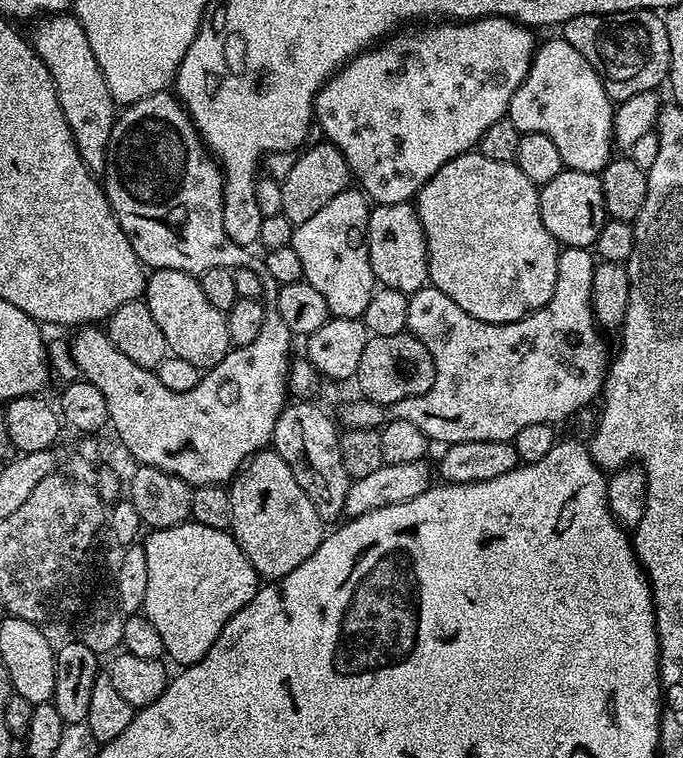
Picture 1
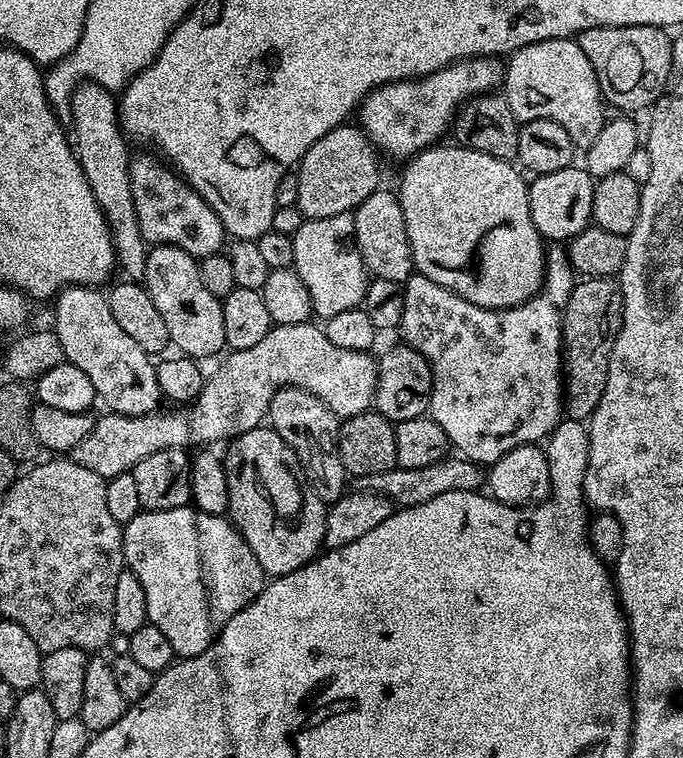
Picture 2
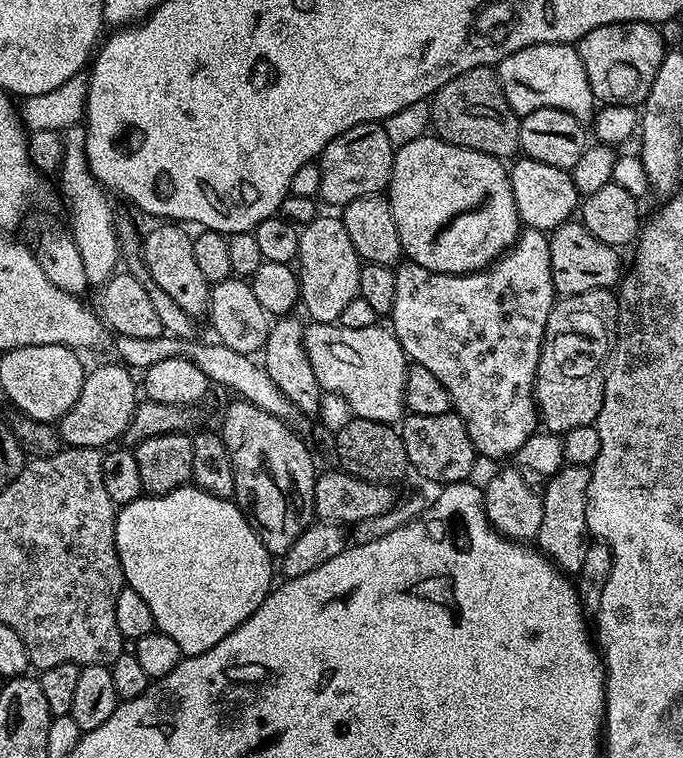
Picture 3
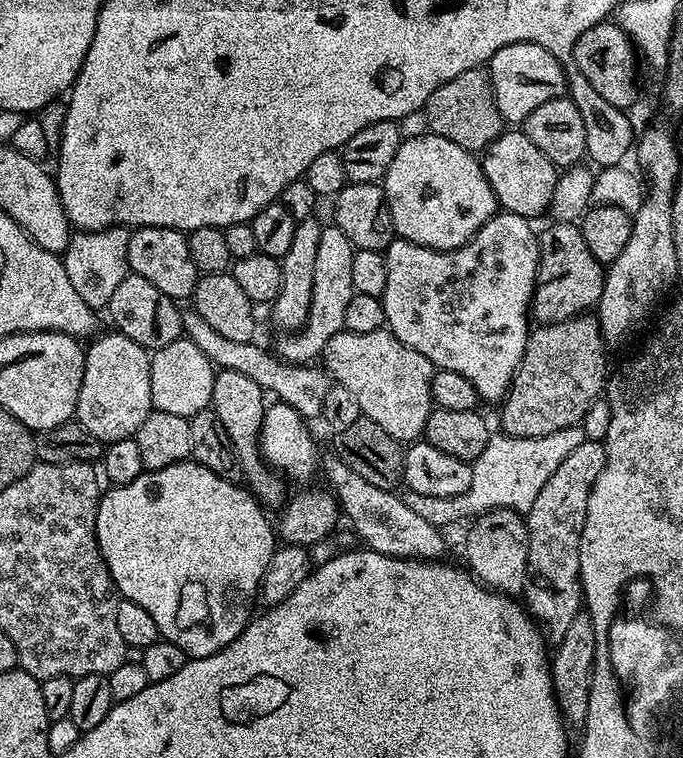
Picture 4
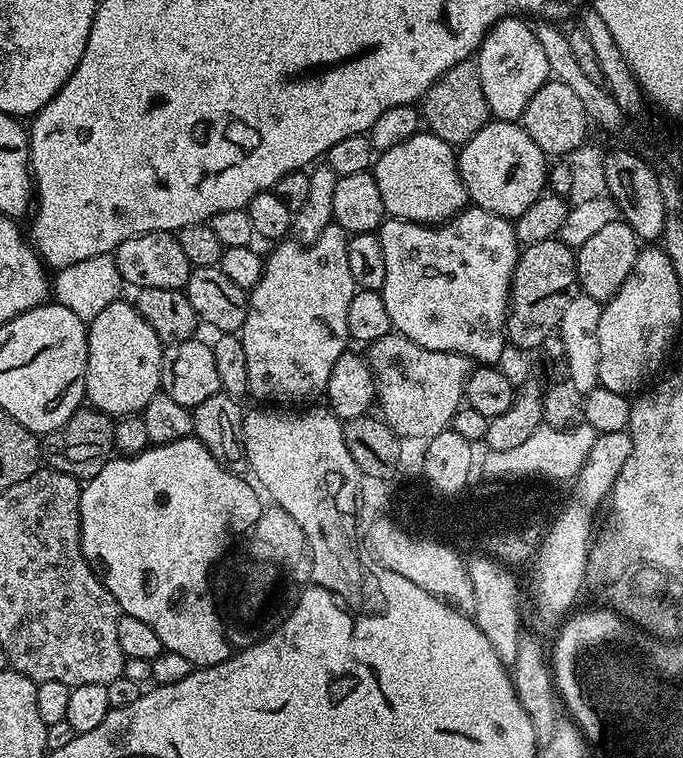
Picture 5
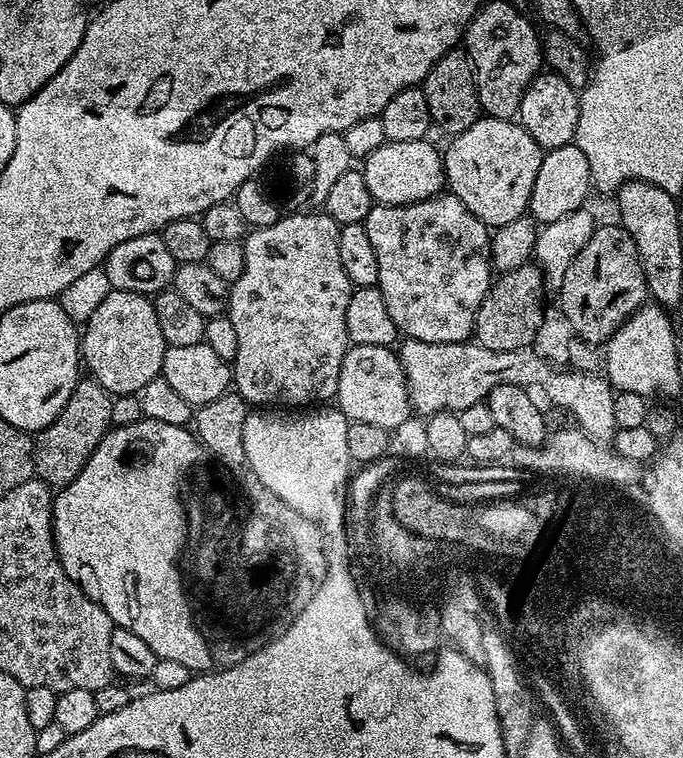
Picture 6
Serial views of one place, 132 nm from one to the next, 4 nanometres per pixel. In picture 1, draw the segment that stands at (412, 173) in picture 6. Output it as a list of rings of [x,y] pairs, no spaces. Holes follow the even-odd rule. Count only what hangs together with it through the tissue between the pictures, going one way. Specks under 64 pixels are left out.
[[[478,150],[464,152],[446,162],[446,166],[442,166],[442,170],[438,170],[426,186],[422,186],[414,207],[422,222],[428,247],[431,287],[454,298],[466,314],[482,322],[505,324],[521,320],[550,302],[558,278],[561,245],[542,222],[540,188],[522,174],[517,164],[494,162],[494,158],[486,158]]]

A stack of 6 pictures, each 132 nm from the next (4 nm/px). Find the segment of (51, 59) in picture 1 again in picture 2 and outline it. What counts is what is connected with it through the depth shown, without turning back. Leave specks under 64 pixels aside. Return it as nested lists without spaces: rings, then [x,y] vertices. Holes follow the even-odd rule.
[[[91,82],[78,84],[72,95],[71,112],[70,140],[74,145],[78,162],[82,166],[82,174],[86,174],[86,182],[90,182],[90,190],[94,190],[94,198],[98,198],[98,206],[106,218],[106,226],[112,235],[112,244],[116,247],[119,271],[124,271],[129,281],[143,281],[149,245],[145,243],[142,232],[139,230],[136,197],[131,192],[128,173],[129,141],[120,127],[117,97],[107,88]]]

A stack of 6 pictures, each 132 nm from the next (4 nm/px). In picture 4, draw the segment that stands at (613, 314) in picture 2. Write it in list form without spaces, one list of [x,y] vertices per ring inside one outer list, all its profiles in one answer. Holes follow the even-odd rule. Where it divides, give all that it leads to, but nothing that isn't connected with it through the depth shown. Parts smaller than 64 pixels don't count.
[[[592,314],[572,316],[568,320],[559,320],[553,324],[533,327],[528,334],[526,350],[522,354],[520,369],[514,374],[508,395],[504,397],[500,408],[502,432],[508,436],[522,439],[534,439],[542,435],[554,434],[566,427],[583,425],[584,415],[592,404],[601,399],[609,375],[608,360],[604,357],[606,341],[600,332],[600,323]]]

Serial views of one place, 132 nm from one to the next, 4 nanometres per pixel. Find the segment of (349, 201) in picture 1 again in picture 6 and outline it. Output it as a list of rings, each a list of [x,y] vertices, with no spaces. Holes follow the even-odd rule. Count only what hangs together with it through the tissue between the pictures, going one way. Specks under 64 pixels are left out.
[[[305,211],[303,214],[281,215],[280,220],[274,222],[274,226],[249,231],[242,241],[246,254],[246,266],[240,277],[230,285],[226,315],[234,326],[234,331],[238,333],[238,350],[236,351],[236,359],[231,365],[234,390],[249,406],[283,406],[288,410],[300,410],[305,406],[319,405],[316,404],[319,400],[331,401],[338,390],[338,374],[342,370],[344,355],[350,347],[346,334],[346,306],[350,306],[353,286],[350,278],[346,278],[346,270],[342,270],[342,257],[338,254],[340,225],[336,224],[334,218],[330,218],[323,211],[312,211],[316,212]]]

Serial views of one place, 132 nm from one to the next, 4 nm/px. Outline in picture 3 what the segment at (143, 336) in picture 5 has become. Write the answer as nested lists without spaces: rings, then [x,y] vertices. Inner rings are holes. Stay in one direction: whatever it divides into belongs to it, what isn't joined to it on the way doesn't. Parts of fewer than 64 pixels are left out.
[[[115,363],[100,364],[93,372],[91,369],[87,373],[78,402],[74,402],[72,409],[58,422],[60,438],[65,445],[103,449],[115,445],[123,437],[132,415],[136,413],[138,380],[132,377],[135,375],[123,363]]]

